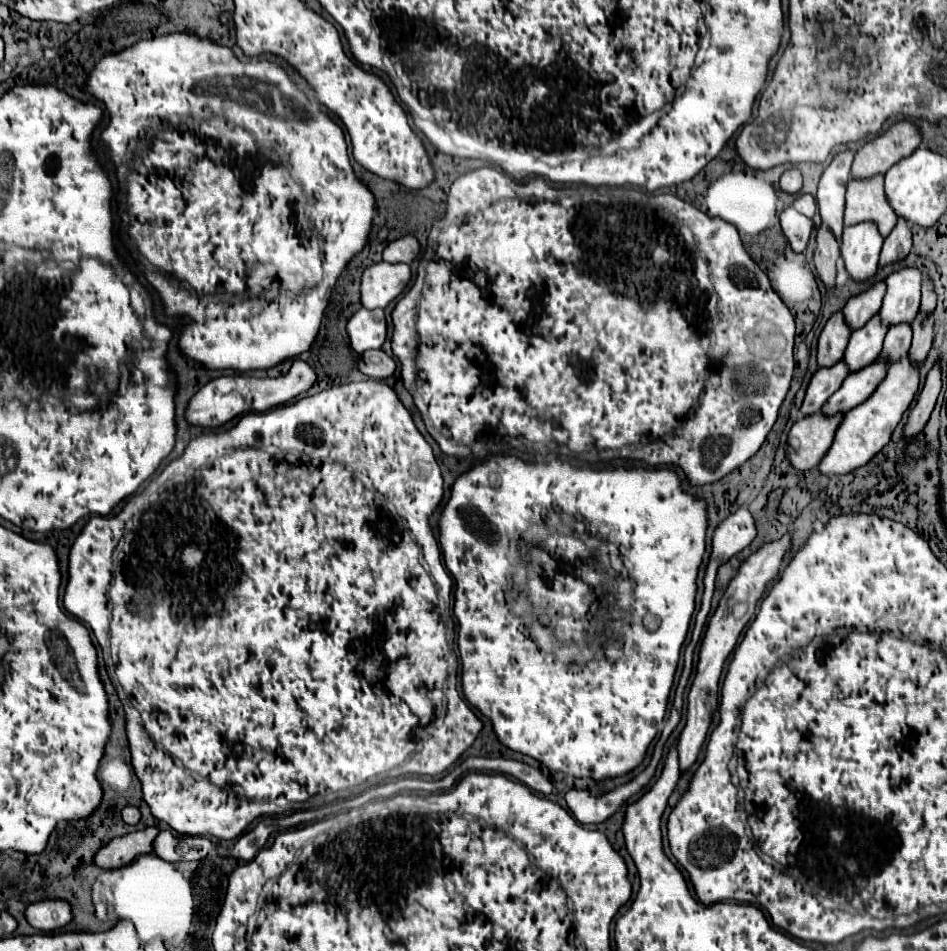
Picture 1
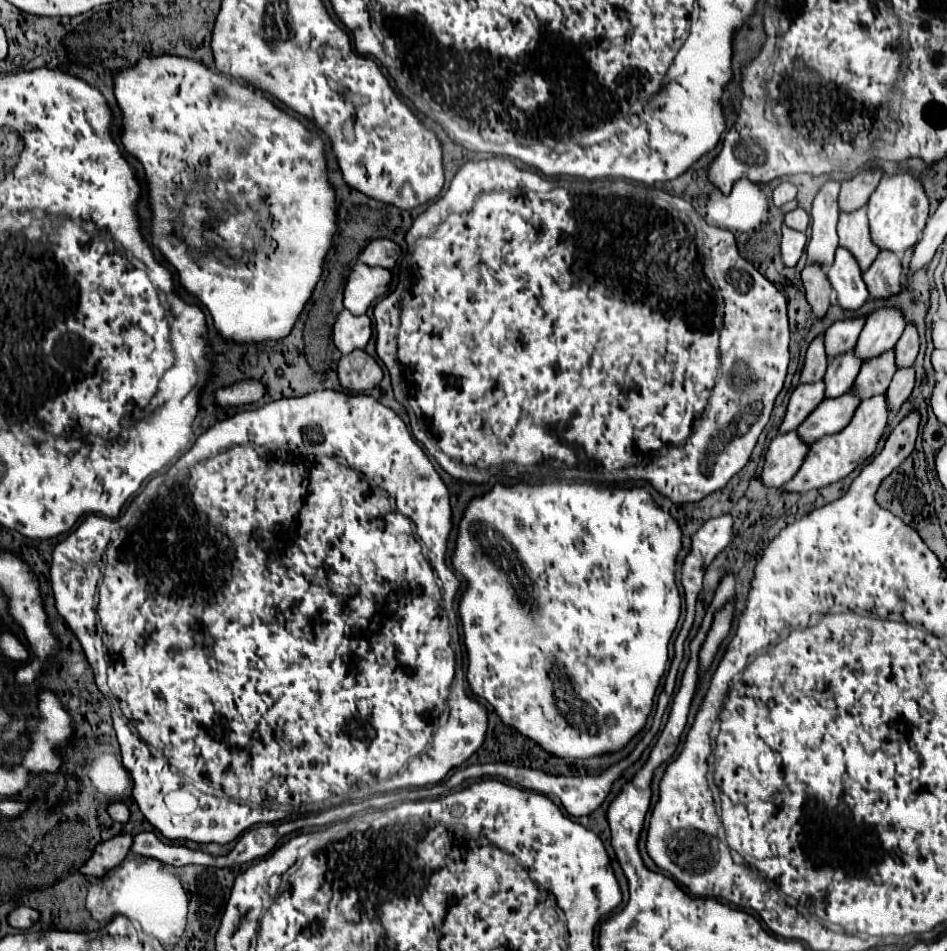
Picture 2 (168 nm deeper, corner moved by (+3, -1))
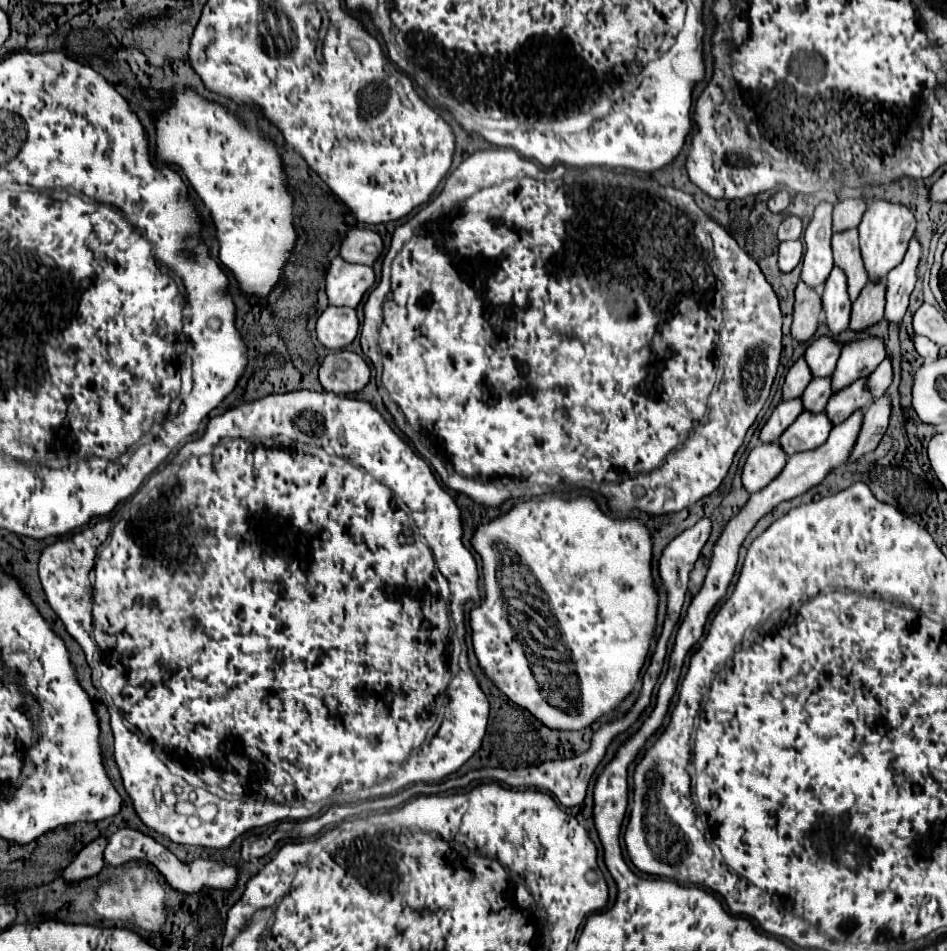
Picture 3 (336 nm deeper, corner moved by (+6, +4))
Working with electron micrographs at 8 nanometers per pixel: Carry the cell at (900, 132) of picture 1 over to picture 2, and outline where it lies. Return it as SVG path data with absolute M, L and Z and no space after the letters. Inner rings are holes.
M860 169L854 177L842 181L840 211L856 211L864 207L882 179L882 169Z

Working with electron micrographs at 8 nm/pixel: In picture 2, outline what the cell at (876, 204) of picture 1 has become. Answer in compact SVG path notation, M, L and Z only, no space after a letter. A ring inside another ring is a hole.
M860 207L852 213L844 213L844 211L840 213L838 237L840 237L840 245L846 247L858 259L862 271L866 271L878 255L876 243L870 239L866 207Z

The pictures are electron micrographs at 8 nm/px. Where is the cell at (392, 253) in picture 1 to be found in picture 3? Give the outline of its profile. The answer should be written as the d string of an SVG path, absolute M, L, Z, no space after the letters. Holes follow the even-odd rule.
M353 228L343 236L339 254L345 262L371 266L375 262L375 258L381 254L381 250L383 250L383 240L379 238L379 234L375 234L373 230L367 230L367 228L363 228L363 230Z

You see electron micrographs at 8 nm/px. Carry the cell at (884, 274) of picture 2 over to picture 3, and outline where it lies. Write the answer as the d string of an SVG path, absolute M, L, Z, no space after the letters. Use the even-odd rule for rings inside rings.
M885 282L867 284L861 290L859 298L853 302L849 330L863 332L869 326L877 324L883 318L883 308L885 308Z

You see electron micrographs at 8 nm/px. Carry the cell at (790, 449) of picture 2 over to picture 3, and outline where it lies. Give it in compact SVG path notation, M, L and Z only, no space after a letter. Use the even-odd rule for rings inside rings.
M777 442L759 444L751 450L741 470L741 482L749 494L765 488L785 466L787 456Z

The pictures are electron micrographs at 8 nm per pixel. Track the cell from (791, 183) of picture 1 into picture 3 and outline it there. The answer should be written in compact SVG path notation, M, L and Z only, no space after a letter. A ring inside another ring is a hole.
M777 192L771 200L769 200L769 210L773 212L773 214L779 214L779 212L783 212L787 206L789 206L789 194L787 192Z

